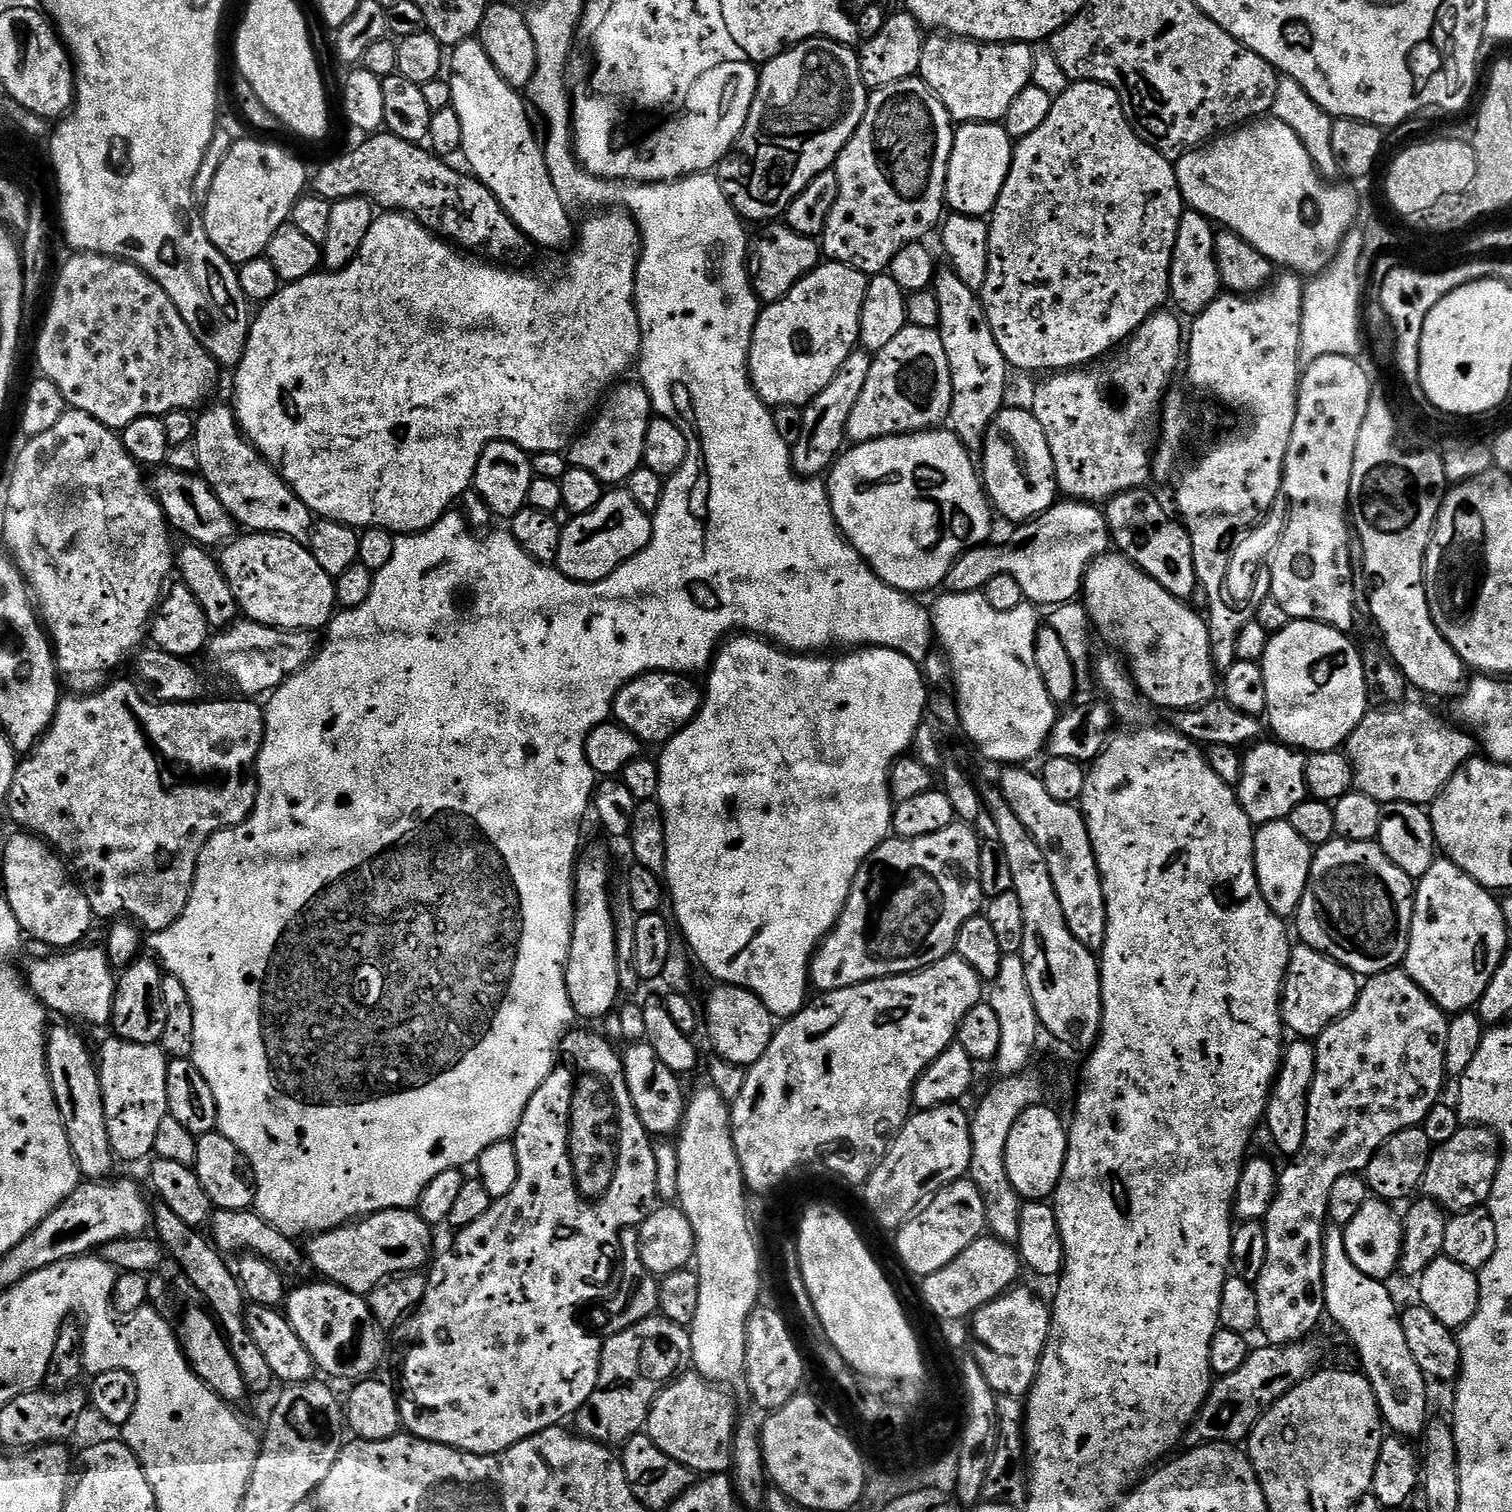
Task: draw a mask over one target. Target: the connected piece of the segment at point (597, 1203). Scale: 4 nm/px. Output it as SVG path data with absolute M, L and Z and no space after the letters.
M569 1031L564 1037L562 1055L556 1069L548 1075L546 1082L542 1082L542 1086L538 1086L515 1130L514 1143L520 1177L514 1188L508 1196L497 1199L491 1210L478 1218L478 1222L459 1229L449 1252L441 1256L439 1253L435 1257L431 1265L432 1272L427 1273L426 1294L407 1317L406 1325L412 1331L412 1345L404 1356L404 1389L401 1387L398 1392L400 1419L403 1427L420 1440L445 1444L479 1456L493 1456L526 1438L537 1436L542 1430L563 1425L567 1416L568 1419L575 1417L596 1389L602 1340L601 1337L587 1336L583 1326L576 1324L576 1315L583 1304L592 1304L595 1300L604 1302L615 1295L622 1268L620 1233L625 1228L639 1229L643 1221L657 1209L658 1167L654 1162L653 1137L649 1136L634 1110L618 1048L616 1052L615 1046L596 1032L576 1031Z

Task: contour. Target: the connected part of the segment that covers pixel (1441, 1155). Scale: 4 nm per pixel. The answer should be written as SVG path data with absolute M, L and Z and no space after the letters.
M1461 1126L1450 1142L1433 1147L1424 1175L1423 1195L1440 1205L1448 1214L1487 1205L1494 1178L1500 1169L1501 1151L1500 1137L1489 1128Z

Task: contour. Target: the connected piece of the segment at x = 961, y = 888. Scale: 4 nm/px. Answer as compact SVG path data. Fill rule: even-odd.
M955 822L924 837L909 840L889 838L867 856L850 886L846 906L836 927L820 941L819 948L812 955L810 984L815 991L817 988L817 993L919 972L955 949L962 926L981 911L986 900L978 882L978 854L982 840L976 837L972 828L975 827L971 823Z

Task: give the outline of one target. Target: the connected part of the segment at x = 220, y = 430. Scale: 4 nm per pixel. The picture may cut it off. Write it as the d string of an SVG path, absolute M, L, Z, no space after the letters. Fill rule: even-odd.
M214 404L205 407L196 416L196 433L192 436L192 445L196 451L199 475L209 484L210 490L241 529L252 534L270 532L274 536L307 541L312 532L314 513L248 441L240 429L240 423L236 421L235 411L229 405L227 408L224 404Z

